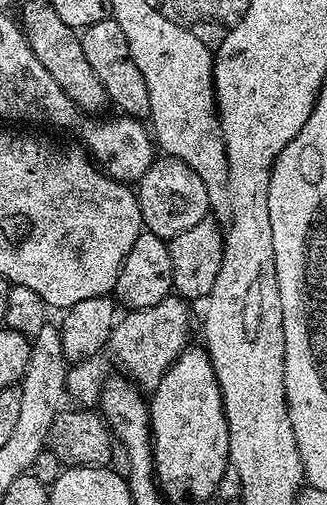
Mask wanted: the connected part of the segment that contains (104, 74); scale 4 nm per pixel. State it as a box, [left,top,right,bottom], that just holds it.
[79,17,151,120]

